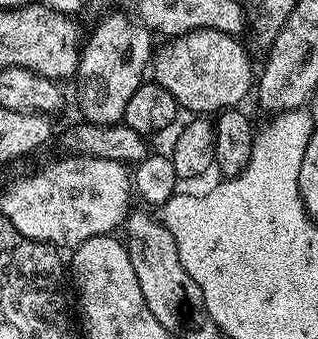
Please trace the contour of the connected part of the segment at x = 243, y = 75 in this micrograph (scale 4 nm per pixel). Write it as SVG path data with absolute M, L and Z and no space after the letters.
M196 29L188 31L179 37L163 40L162 46L157 46L152 57L153 84L164 87L168 95L178 100L183 110L191 109L194 115L214 115L223 109L232 109L241 106L246 96L251 96L256 85L256 65L250 62L244 46L238 42L239 38L232 33L216 31L215 29Z

